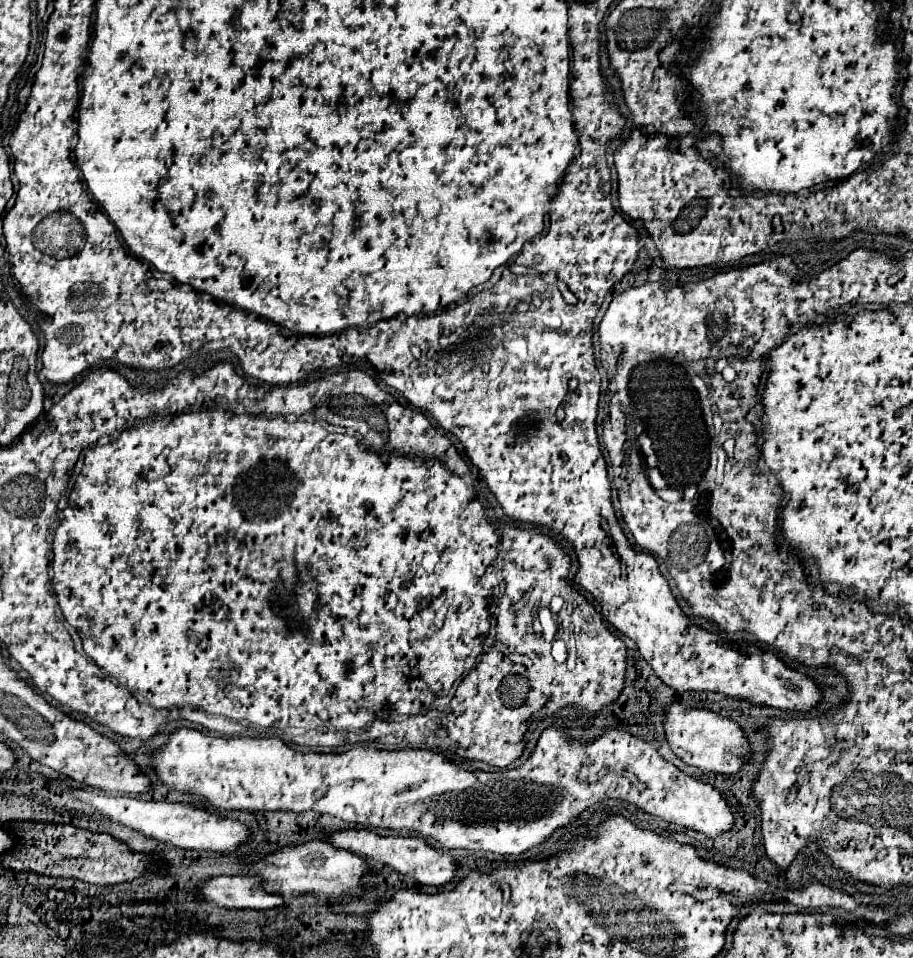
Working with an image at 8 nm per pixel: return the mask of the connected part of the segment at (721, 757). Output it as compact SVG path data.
M673 702L667 708L665 732L667 732L669 746L685 764L697 766L707 772L737 774L741 770L741 764L751 758L751 746L741 726L709 710L693 710L693 708L685 708L683 704Z

